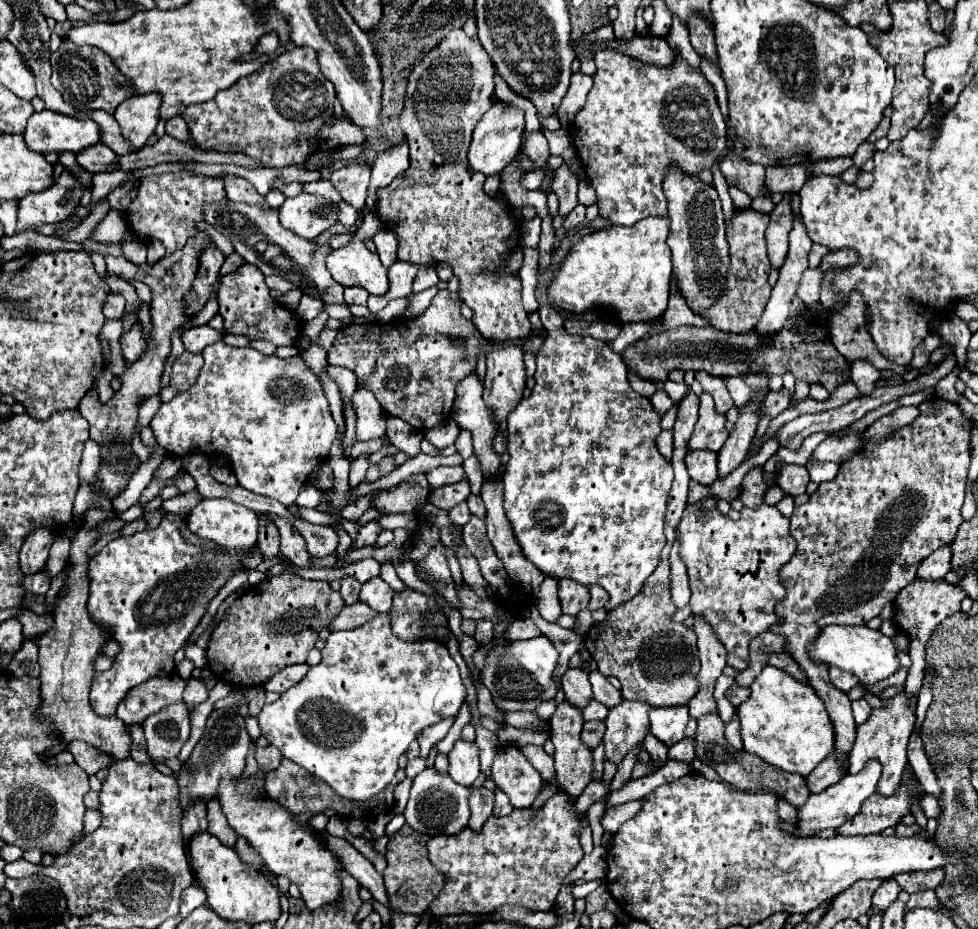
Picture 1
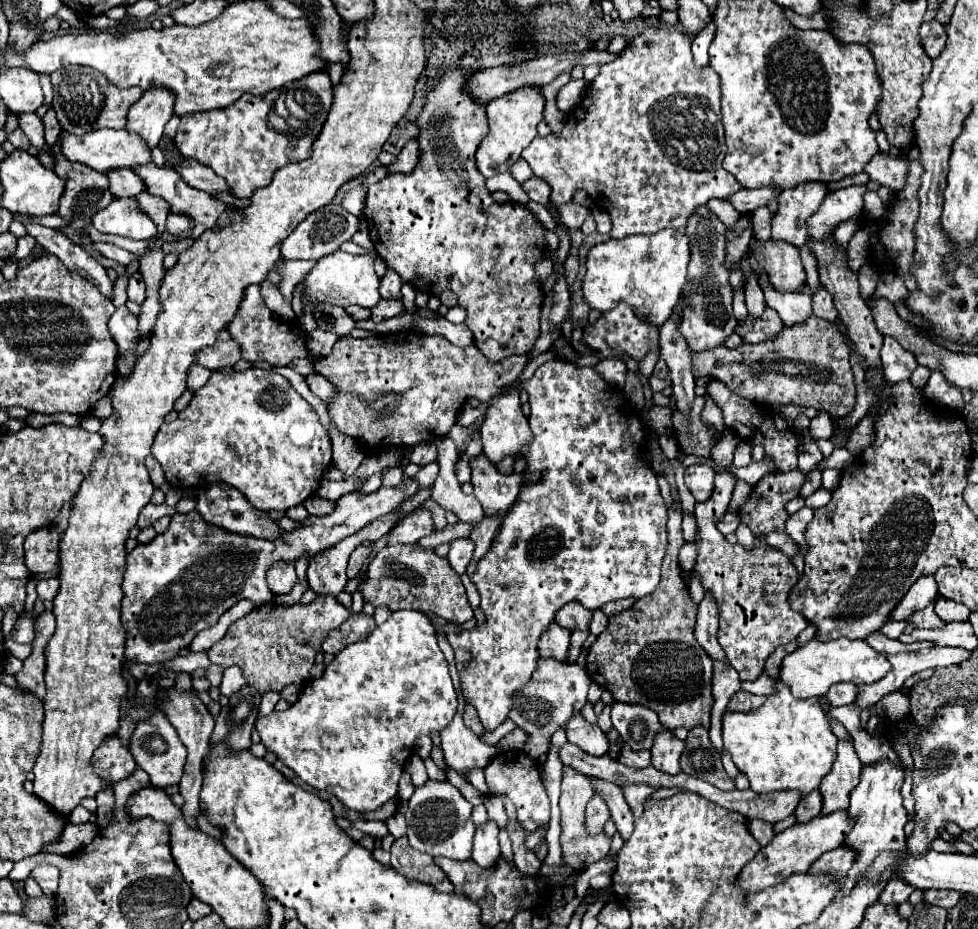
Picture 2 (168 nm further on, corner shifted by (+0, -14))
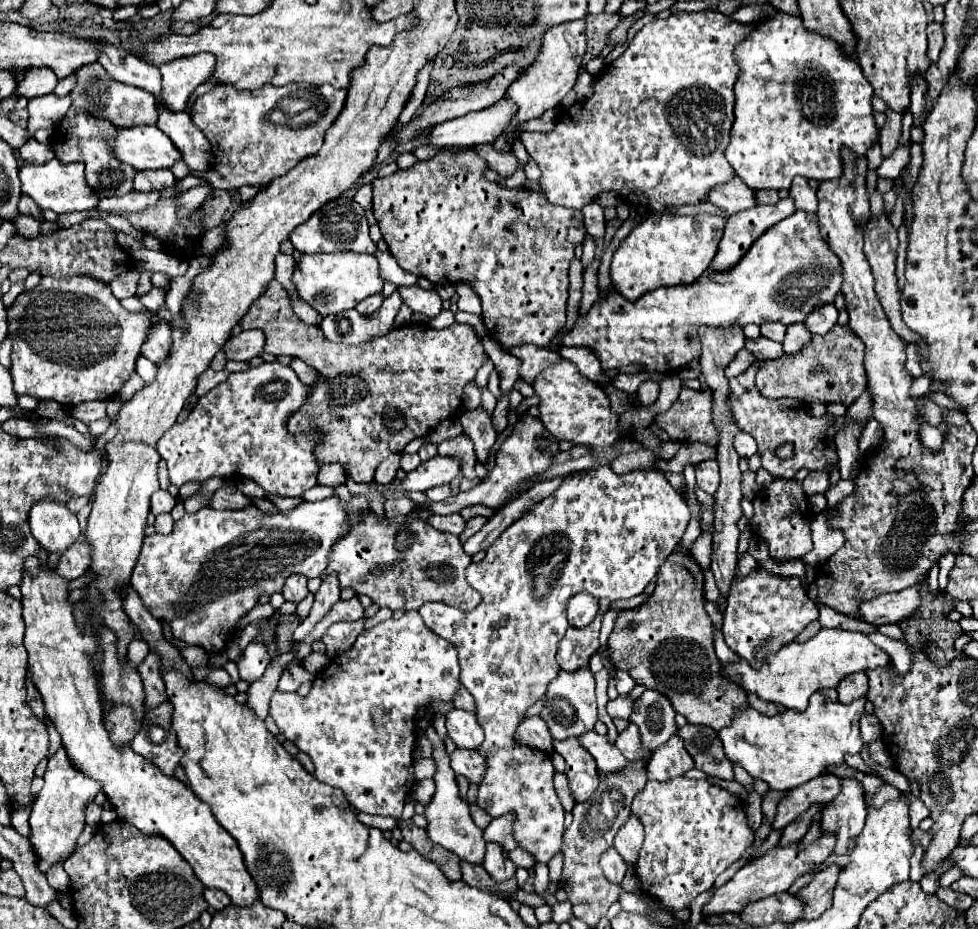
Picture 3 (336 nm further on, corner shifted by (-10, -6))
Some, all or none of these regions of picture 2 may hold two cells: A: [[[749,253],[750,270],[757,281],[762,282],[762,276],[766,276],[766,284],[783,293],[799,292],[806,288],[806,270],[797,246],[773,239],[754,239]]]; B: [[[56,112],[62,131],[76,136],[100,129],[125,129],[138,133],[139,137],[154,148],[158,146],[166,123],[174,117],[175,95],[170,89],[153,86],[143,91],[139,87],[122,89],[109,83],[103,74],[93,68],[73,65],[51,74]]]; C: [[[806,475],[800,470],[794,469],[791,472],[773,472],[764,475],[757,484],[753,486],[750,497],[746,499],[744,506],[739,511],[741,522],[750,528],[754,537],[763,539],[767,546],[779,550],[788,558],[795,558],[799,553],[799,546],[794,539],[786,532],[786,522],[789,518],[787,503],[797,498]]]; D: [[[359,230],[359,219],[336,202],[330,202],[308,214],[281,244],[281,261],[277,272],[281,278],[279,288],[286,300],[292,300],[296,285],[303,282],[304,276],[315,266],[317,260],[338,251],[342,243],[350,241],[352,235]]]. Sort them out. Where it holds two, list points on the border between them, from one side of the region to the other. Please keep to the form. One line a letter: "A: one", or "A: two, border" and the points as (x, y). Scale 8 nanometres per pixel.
A: one
B: two, border (144, 91), (128, 109), (125, 128)
C: one
D: two, border (281, 259), (312, 259), (315, 261)

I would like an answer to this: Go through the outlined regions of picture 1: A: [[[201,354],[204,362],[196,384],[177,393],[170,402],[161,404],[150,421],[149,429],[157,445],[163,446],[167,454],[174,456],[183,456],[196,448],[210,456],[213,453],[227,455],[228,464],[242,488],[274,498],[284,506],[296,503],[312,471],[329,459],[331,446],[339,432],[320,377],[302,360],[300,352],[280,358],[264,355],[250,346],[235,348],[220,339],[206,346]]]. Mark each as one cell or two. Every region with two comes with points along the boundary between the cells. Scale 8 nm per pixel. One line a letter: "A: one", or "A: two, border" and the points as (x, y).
A: one

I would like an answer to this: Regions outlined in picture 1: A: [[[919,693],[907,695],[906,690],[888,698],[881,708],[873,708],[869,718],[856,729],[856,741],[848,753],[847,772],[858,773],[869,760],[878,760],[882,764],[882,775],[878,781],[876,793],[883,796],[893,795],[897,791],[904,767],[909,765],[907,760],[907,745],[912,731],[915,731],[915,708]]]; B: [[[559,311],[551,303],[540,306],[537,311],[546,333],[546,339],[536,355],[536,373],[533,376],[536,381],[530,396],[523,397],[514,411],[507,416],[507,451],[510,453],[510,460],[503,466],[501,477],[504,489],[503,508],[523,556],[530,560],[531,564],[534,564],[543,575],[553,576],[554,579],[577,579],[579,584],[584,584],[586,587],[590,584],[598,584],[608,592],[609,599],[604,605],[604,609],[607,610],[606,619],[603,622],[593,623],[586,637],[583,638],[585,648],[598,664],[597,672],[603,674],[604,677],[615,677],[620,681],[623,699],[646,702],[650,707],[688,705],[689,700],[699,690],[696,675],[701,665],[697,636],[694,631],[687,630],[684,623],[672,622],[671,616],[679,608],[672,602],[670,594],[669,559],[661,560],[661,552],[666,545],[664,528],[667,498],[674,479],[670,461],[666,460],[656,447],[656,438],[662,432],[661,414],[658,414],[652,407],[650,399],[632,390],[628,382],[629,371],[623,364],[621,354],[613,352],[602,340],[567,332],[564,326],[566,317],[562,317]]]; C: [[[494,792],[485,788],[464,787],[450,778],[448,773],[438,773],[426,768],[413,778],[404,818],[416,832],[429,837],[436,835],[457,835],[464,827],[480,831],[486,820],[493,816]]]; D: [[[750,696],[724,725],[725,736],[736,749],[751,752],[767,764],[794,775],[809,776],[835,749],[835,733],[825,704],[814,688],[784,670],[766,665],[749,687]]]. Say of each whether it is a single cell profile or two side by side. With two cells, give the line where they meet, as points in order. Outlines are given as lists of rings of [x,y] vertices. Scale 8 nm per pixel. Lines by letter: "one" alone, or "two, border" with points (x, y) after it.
A: one
B: two, border (661, 561), (630, 599), (607, 612)
C: two, border (471, 788), (468, 797), (469, 817), (467, 826)
D: two, border (737, 714), (738, 730), (743, 748)

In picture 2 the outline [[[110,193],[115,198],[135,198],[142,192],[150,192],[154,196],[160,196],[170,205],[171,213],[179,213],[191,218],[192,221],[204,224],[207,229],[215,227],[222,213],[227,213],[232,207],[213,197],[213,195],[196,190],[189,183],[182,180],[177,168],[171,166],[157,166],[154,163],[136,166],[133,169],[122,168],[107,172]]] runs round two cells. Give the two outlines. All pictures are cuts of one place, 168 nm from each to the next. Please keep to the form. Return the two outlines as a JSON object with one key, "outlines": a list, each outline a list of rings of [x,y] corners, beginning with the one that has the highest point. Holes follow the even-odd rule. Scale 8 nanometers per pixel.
{"outlines":[[[[154,163],[136,166],[133,168],[134,173],[143,178],[146,183],[147,191],[154,196],[160,196],[163,201],[170,205],[171,213],[179,213],[191,218],[192,221],[204,224],[207,229],[215,227],[218,223],[218,218],[222,213],[227,213],[232,207],[221,202],[213,197],[213,195],[204,192],[203,190],[196,190],[189,186],[189,183],[182,180],[177,168],[171,166],[157,166]]],[[[122,168],[107,172],[110,193],[115,198],[135,198],[142,192],[147,192],[146,183],[143,178],[134,173],[134,169]]]]}

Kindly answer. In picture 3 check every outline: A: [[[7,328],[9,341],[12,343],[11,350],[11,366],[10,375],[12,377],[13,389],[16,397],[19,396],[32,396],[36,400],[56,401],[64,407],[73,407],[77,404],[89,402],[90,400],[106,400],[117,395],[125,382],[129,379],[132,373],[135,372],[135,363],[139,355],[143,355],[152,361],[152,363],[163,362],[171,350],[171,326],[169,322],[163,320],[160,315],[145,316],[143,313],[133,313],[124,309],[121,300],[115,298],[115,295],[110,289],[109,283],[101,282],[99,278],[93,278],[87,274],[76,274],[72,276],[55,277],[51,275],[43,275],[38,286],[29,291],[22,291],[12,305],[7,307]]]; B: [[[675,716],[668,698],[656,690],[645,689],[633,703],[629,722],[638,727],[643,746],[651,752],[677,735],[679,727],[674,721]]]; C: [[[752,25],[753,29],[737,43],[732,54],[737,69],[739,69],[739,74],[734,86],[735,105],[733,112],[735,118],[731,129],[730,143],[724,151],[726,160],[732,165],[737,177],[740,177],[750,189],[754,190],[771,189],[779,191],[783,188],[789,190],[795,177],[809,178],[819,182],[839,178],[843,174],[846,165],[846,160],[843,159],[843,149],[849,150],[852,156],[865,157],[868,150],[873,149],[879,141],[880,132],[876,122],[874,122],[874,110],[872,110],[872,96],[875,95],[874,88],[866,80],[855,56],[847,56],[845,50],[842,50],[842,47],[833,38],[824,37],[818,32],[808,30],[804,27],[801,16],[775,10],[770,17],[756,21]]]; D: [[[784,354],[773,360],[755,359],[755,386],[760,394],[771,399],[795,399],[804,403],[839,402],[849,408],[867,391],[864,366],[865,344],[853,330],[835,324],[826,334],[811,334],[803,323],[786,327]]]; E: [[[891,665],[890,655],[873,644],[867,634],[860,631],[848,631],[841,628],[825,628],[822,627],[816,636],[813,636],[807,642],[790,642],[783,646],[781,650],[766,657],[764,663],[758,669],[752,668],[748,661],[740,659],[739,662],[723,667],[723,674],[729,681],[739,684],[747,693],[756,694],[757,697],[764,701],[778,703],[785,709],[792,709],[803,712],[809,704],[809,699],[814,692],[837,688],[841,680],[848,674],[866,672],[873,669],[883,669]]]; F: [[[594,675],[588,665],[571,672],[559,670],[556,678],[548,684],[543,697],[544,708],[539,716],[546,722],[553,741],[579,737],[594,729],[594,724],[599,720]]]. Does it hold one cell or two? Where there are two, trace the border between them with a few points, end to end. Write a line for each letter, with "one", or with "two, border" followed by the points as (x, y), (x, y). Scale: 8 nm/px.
A: two, border (151, 318), (148, 331), (140, 344), (141, 354)
B: one
C: one
D: two, border (811, 334), (800, 349), (794, 352), (784, 351)
E: one
F: one

